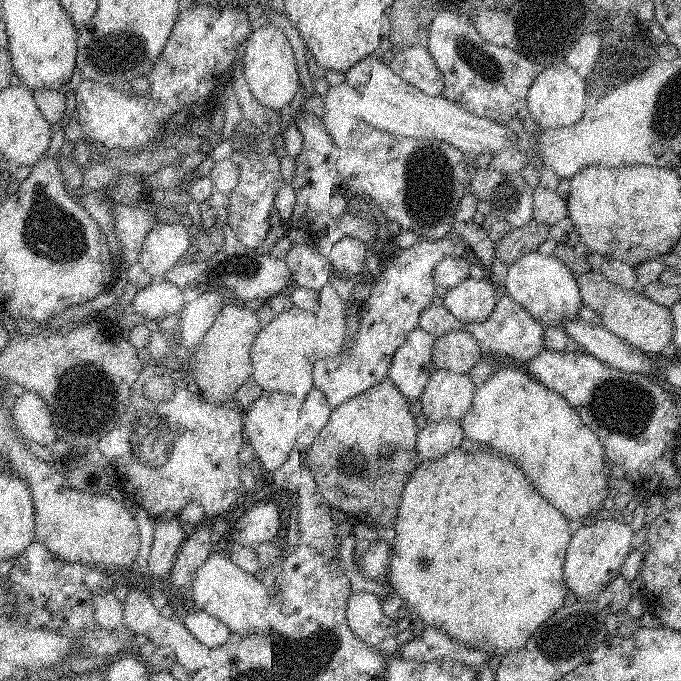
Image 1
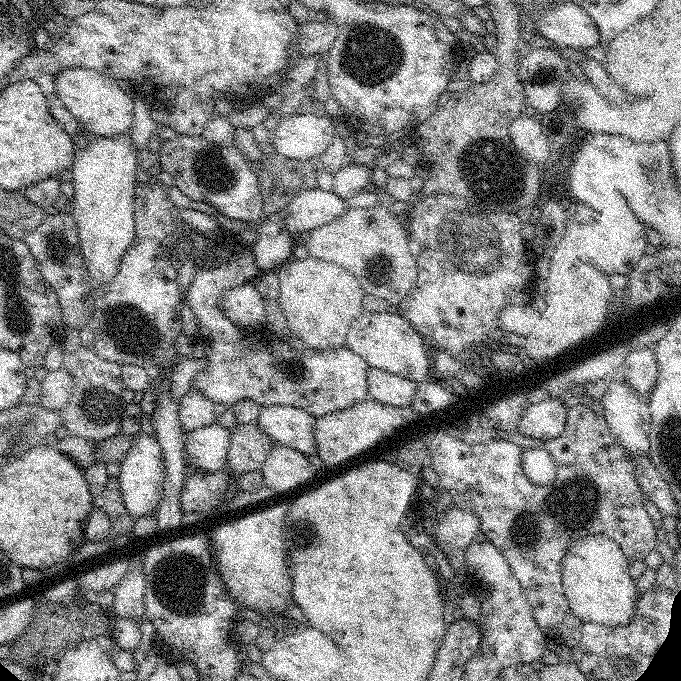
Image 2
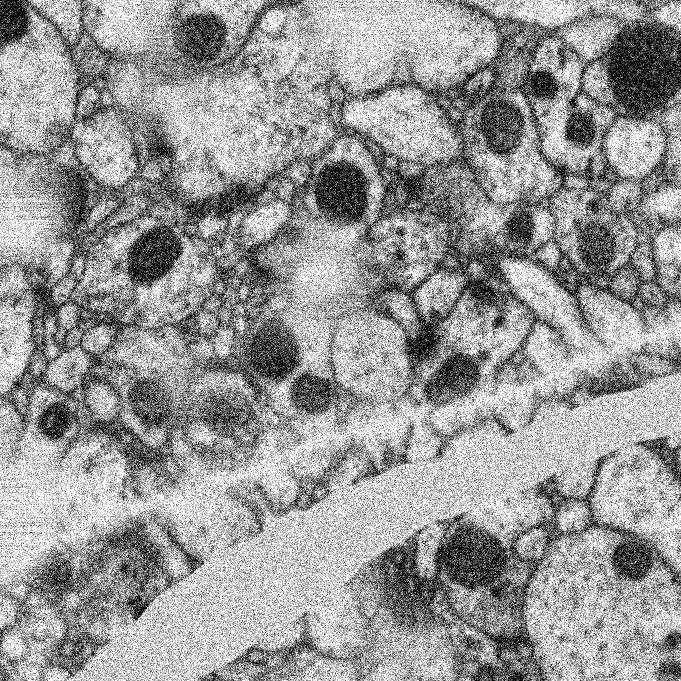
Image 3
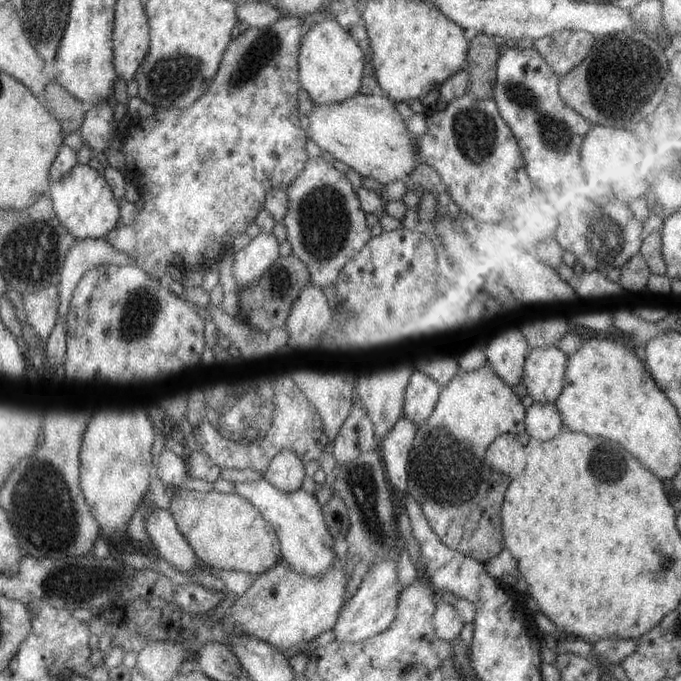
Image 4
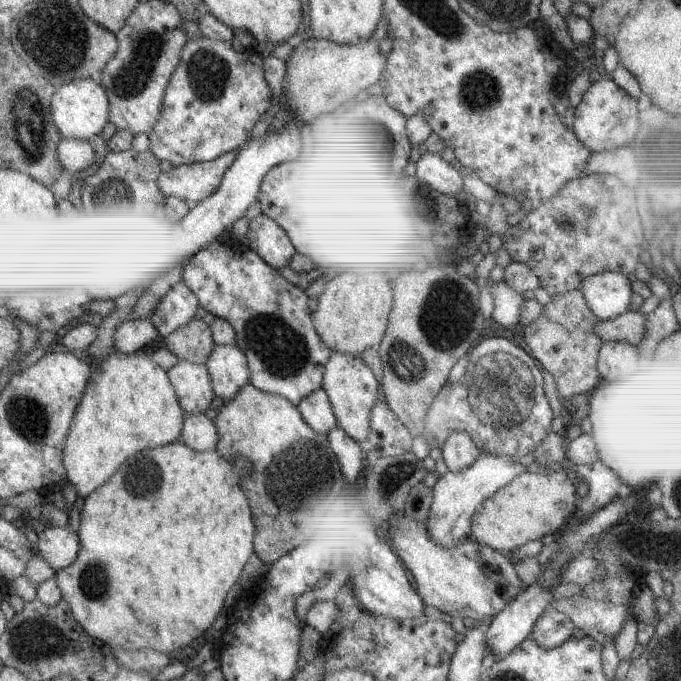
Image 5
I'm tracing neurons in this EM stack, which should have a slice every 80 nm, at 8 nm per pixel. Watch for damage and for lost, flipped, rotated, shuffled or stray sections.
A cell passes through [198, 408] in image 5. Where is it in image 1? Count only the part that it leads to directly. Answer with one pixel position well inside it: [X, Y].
[448, 397]

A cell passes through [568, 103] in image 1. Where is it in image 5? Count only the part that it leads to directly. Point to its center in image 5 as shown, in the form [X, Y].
[80, 110]

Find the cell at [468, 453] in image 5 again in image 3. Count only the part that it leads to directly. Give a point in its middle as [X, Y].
[280, 488]

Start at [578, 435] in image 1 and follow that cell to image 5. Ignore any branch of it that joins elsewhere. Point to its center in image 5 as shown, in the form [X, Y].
[130, 407]

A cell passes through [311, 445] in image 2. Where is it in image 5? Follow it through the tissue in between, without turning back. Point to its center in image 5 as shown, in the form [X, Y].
[227, 367]

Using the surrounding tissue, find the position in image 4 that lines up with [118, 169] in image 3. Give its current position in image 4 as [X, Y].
[99, 217]

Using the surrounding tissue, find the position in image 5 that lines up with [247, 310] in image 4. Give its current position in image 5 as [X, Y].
[454, 225]

